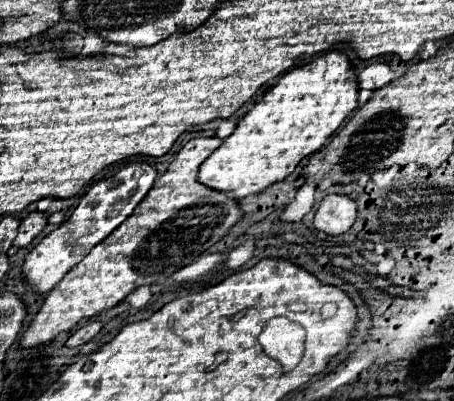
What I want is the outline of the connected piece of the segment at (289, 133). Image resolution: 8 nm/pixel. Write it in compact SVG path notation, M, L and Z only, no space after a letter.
M328 51L284 73L264 99L238 121L234 133L202 163L198 181L226 193L230 199L264 191L272 183L286 179L304 157L316 153L356 109L356 99L358 83L346 55L340 51Z

